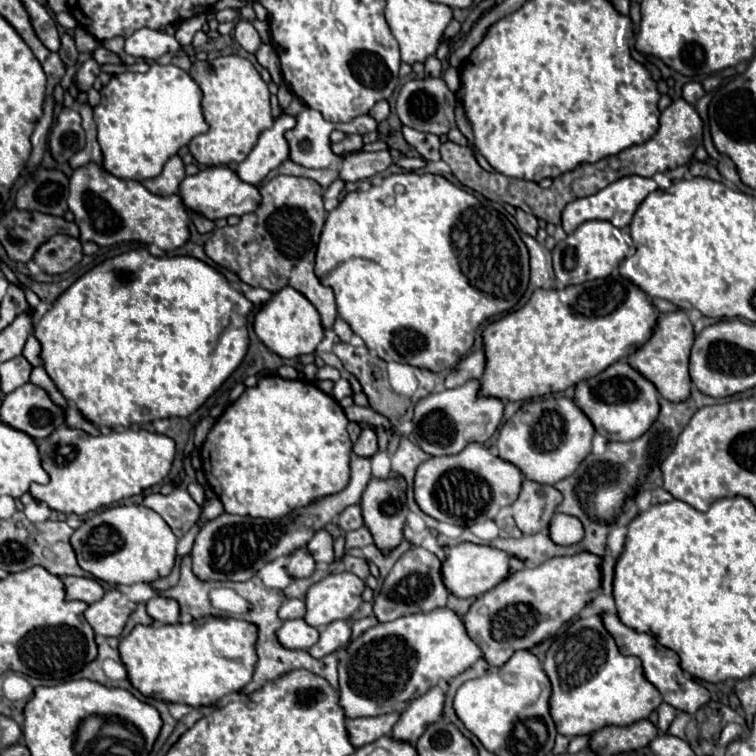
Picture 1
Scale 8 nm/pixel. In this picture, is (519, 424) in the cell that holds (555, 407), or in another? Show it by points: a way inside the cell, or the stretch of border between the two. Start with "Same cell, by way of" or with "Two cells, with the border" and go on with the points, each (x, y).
Same cell, by way of (537, 410)

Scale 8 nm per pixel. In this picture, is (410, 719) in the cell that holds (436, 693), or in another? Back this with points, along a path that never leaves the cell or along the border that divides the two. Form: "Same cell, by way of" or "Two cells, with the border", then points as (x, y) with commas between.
Same cell, by way of (412, 714)

